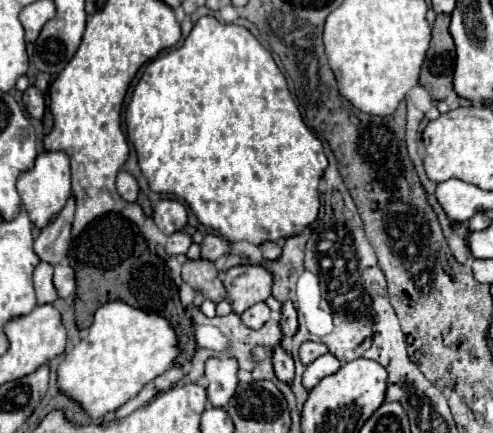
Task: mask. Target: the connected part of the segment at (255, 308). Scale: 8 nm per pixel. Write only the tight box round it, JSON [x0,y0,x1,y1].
[241,302,269,330]

